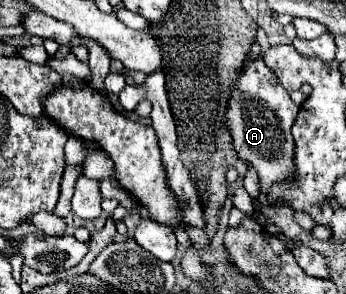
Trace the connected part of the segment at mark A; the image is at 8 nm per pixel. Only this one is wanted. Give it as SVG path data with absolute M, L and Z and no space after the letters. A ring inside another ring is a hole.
M262 58L244 62L242 74L228 104L228 126L232 128L232 140L238 156L242 160L248 160L258 170L264 192L268 192L274 182L286 182L292 178L290 168L294 140L290 128L296 120L298 110L298 104L292 102L290 94L280 86L280 82L272 74L272 70L266 68Z

